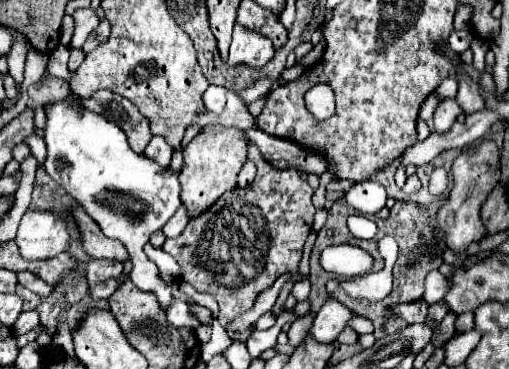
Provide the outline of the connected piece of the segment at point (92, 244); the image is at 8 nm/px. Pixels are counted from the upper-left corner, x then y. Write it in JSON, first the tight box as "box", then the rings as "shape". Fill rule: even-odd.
{"box":[73,205,129,263],"shape":[[[75,205],[73,207],[73,215],[75,215],[75,221],[77,221],[79,231],[83,235],[83,249],[91,257],[95,257],[95,259],[101,259],[101,257],[103,259],[115,259],[115,261],[121,261],[121,263],[125,263],[129,259],[127,249],[123,247],[123,243],[107,239],[99,231],[99,225],[83,211],[83,207]]]}

